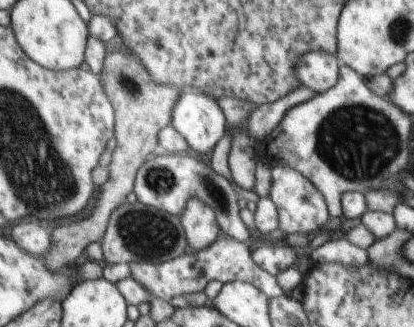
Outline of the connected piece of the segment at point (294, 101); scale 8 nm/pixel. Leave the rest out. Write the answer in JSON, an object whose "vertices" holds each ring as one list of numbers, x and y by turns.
{"vertices":[[300,85,295,91,274,102,257,105,245,123,246,130,253,139,264,139,281,123,281,118,286,112,293,106,310,100,316,94,318,93,314,93,311,88]]}

